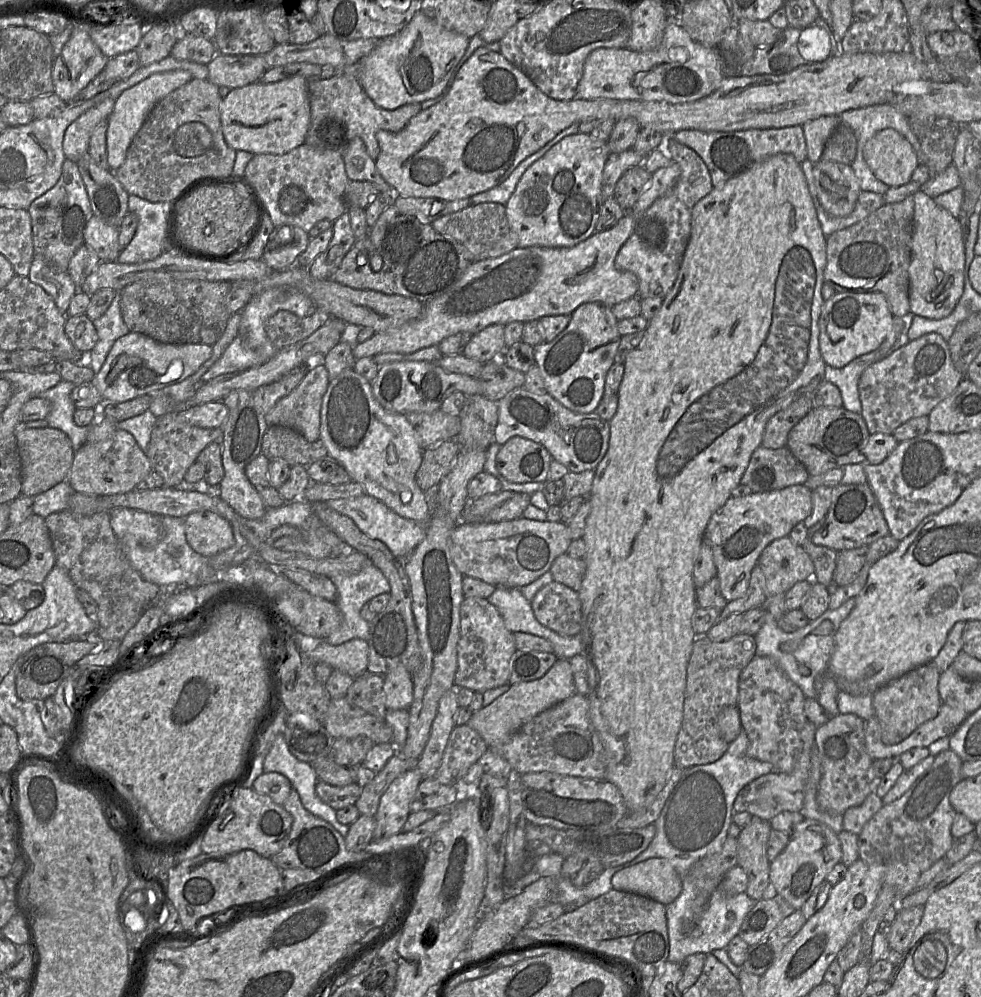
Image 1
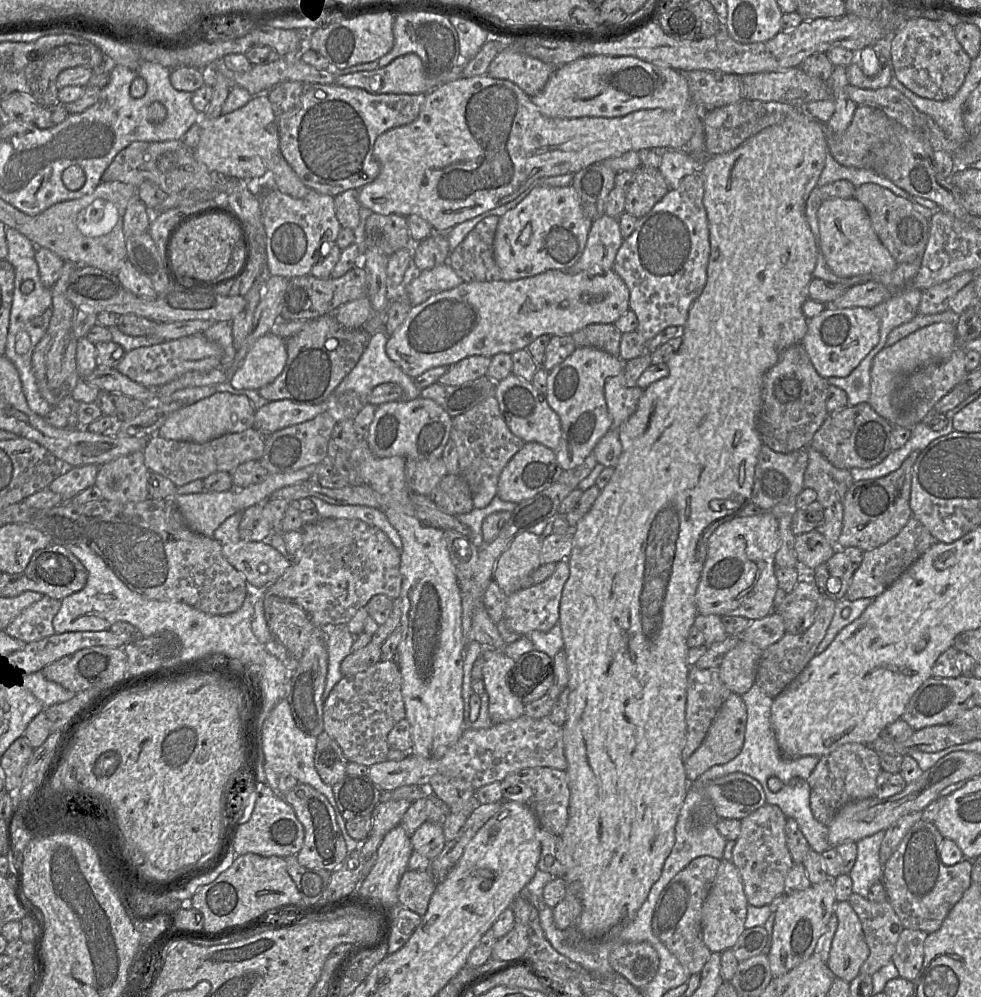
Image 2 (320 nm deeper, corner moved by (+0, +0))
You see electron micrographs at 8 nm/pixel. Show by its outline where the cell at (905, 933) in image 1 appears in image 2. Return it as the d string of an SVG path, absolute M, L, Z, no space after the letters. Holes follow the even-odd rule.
M904 928L896 944L892 962L899 976L909 981L918 977L924 960L924 943L928 934L921 930Z

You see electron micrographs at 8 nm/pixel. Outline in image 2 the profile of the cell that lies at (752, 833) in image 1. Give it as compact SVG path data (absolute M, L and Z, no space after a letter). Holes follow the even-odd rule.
M766 803L741 820L741 833L732 849L731 862L738 868L748 904L756 907L770 903L785 891L785 880L794 865L787 846L787 817L775 804Z

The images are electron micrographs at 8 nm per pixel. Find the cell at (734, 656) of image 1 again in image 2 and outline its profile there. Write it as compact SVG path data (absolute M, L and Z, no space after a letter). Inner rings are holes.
M690 667L686 702L687 738L682 750L684 764L704 741L718 710L731 693L720 678L719 668Z

